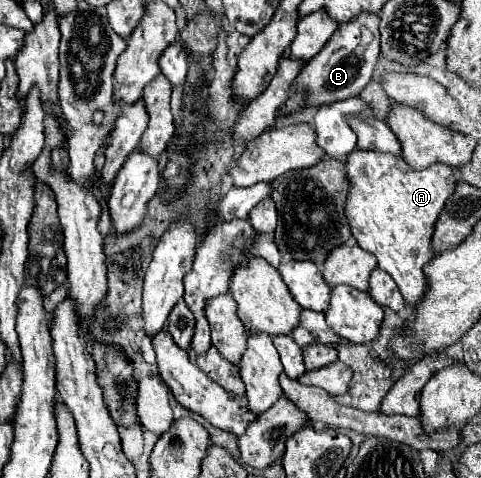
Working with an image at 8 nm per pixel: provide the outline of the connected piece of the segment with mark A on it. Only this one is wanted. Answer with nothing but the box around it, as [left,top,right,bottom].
[344,149,456,307]

